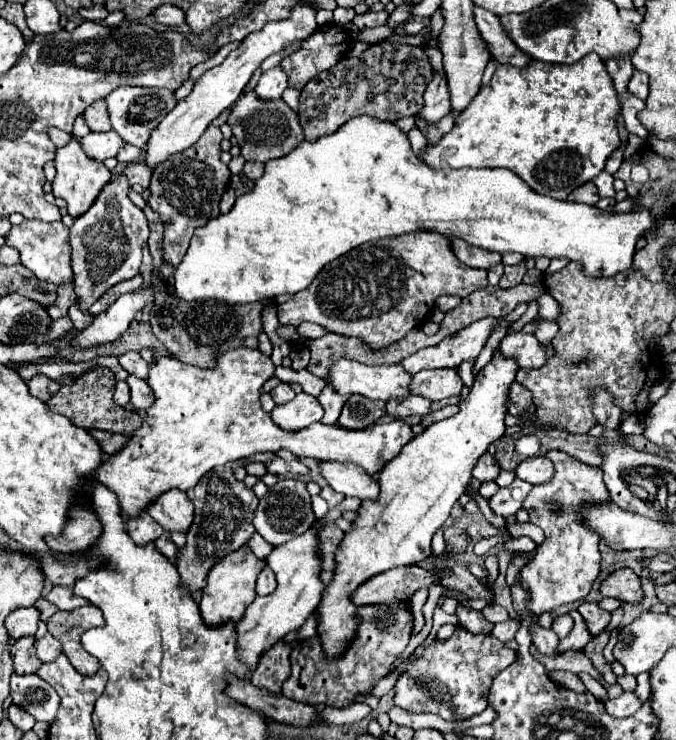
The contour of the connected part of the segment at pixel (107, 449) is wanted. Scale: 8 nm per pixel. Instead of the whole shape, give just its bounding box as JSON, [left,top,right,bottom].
[91,429,129,455]

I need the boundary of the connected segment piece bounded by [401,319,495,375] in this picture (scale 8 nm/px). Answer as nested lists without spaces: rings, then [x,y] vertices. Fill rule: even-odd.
[[[495,319],[475,321],[473,325],[443,339],[443,343],[425,347],[425,349],[417,351],[415,355],[403,359],[401,365],[411,375],[415,375],[423,369],[439,369],[439,367],[457,369],[467,359],[475,361],[475,357],[481,353],[483,345],[485,345],[489,333],[493,331],[493,327],[495,327]]]

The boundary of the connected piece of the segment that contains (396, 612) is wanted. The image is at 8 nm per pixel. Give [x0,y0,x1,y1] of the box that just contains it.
[283,603,413,707]

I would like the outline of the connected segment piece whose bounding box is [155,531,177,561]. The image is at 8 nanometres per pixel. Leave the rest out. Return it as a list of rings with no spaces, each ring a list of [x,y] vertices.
[[[167,531],[155,541],[155,547],[157,547],[157,551],[161,551],[169,561],[175,559],[175,555],[177,555],[177,547],[175,547],[173,541],[169,539],[169,533],[167,533]]]

